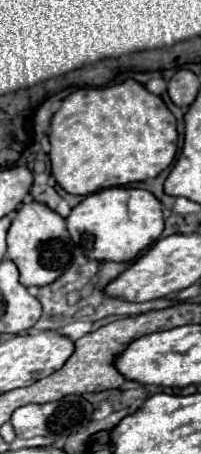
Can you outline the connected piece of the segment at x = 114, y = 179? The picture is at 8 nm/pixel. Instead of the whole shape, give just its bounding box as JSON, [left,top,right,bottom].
[49,79,177,197]

